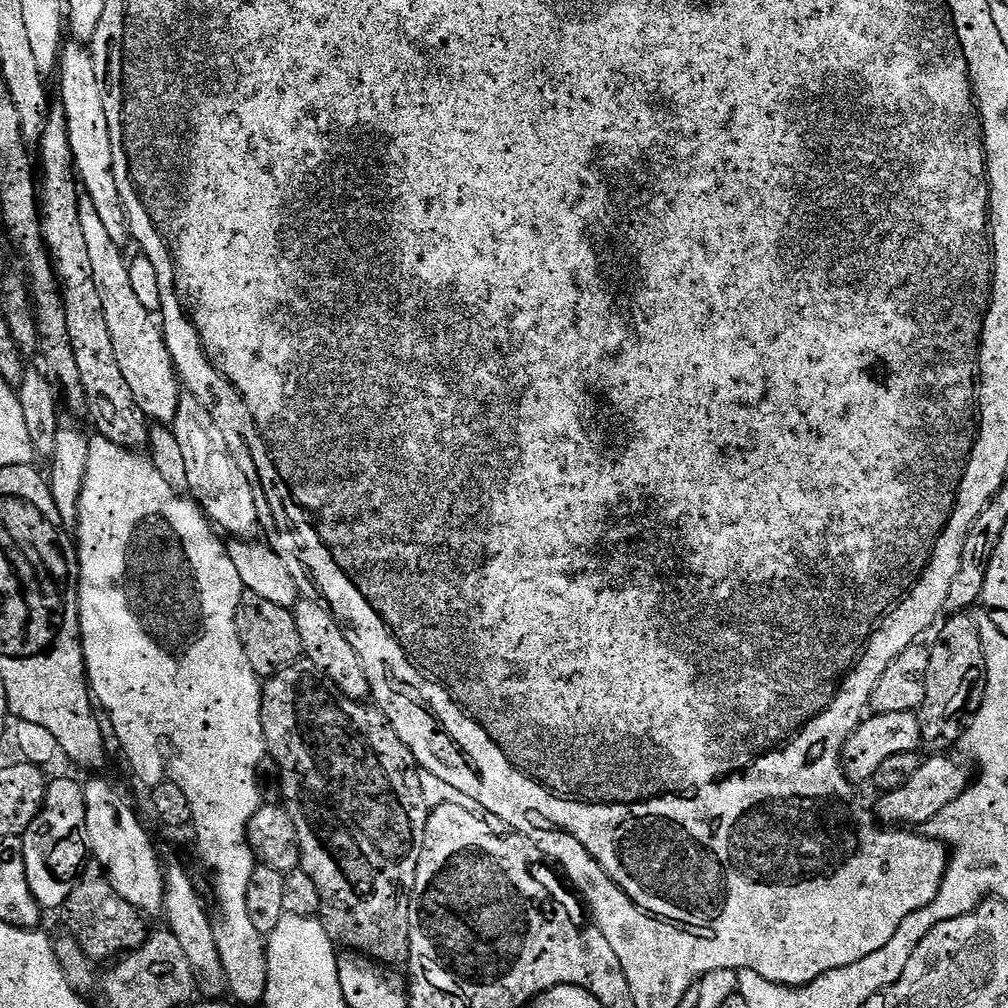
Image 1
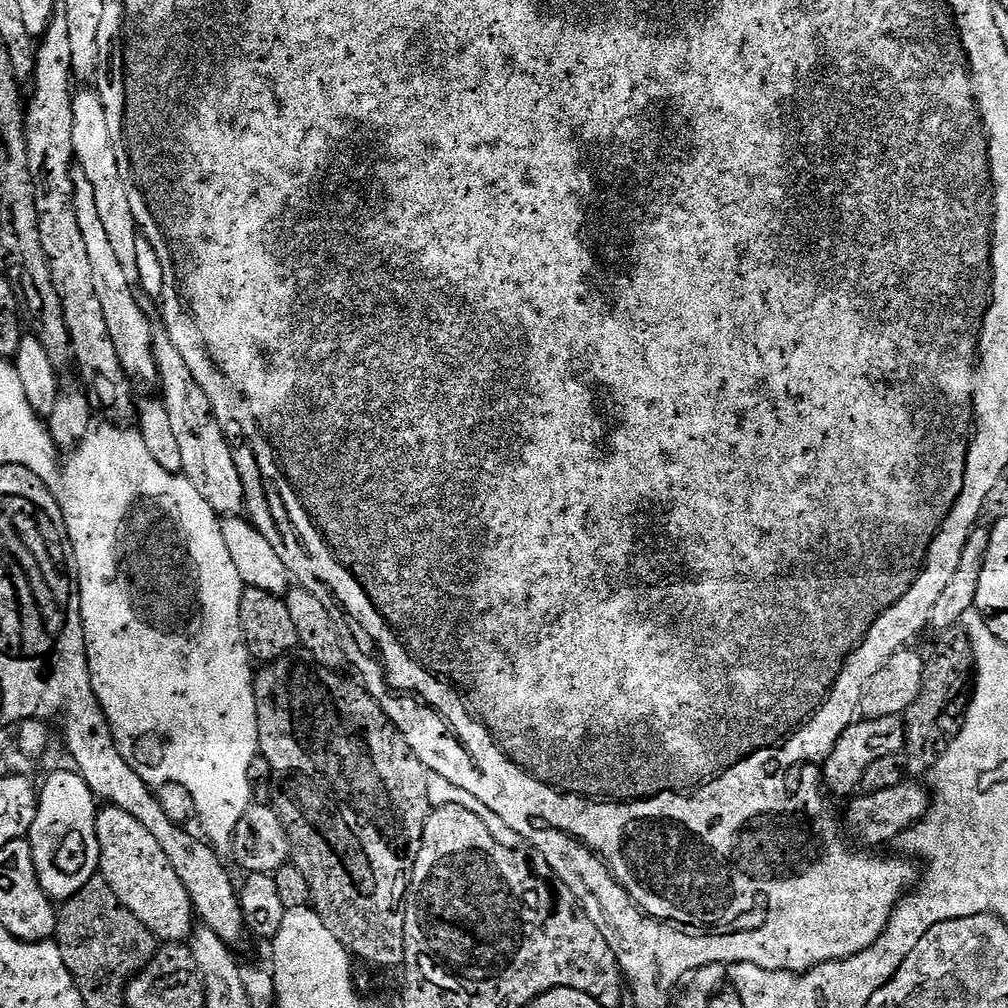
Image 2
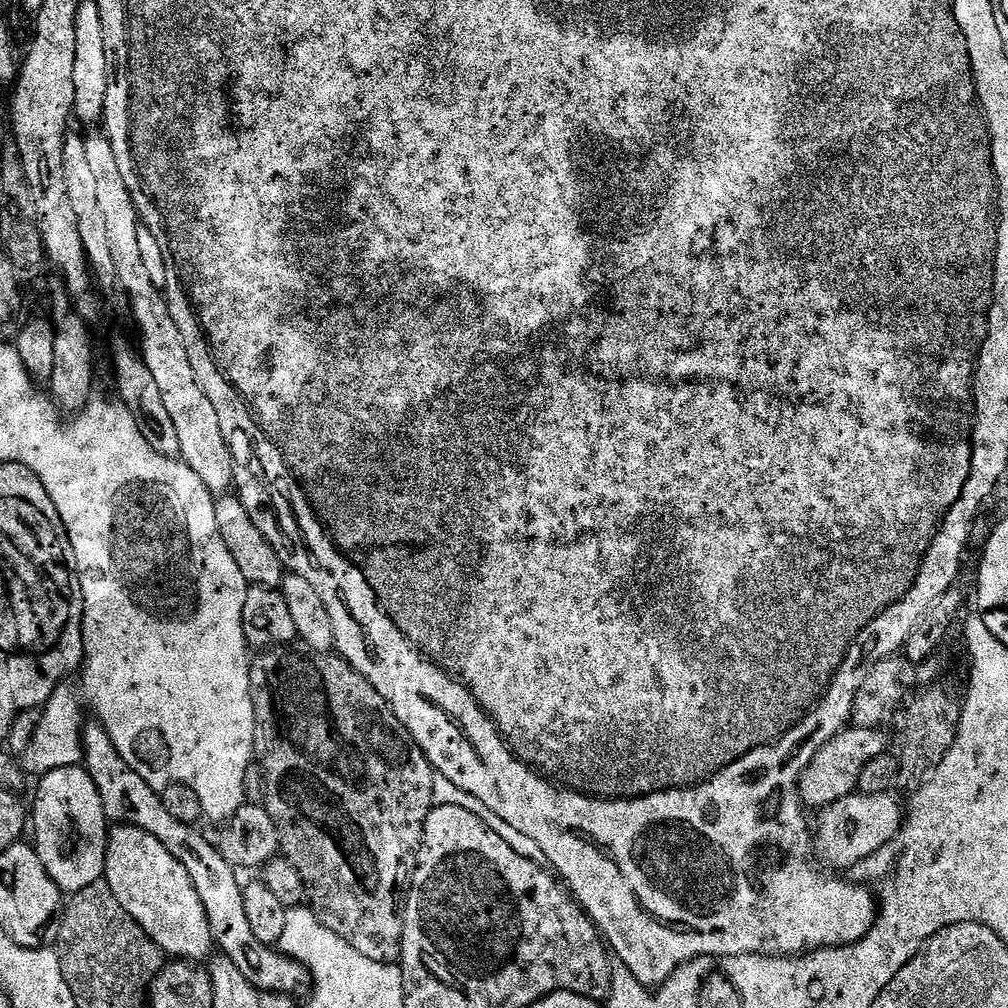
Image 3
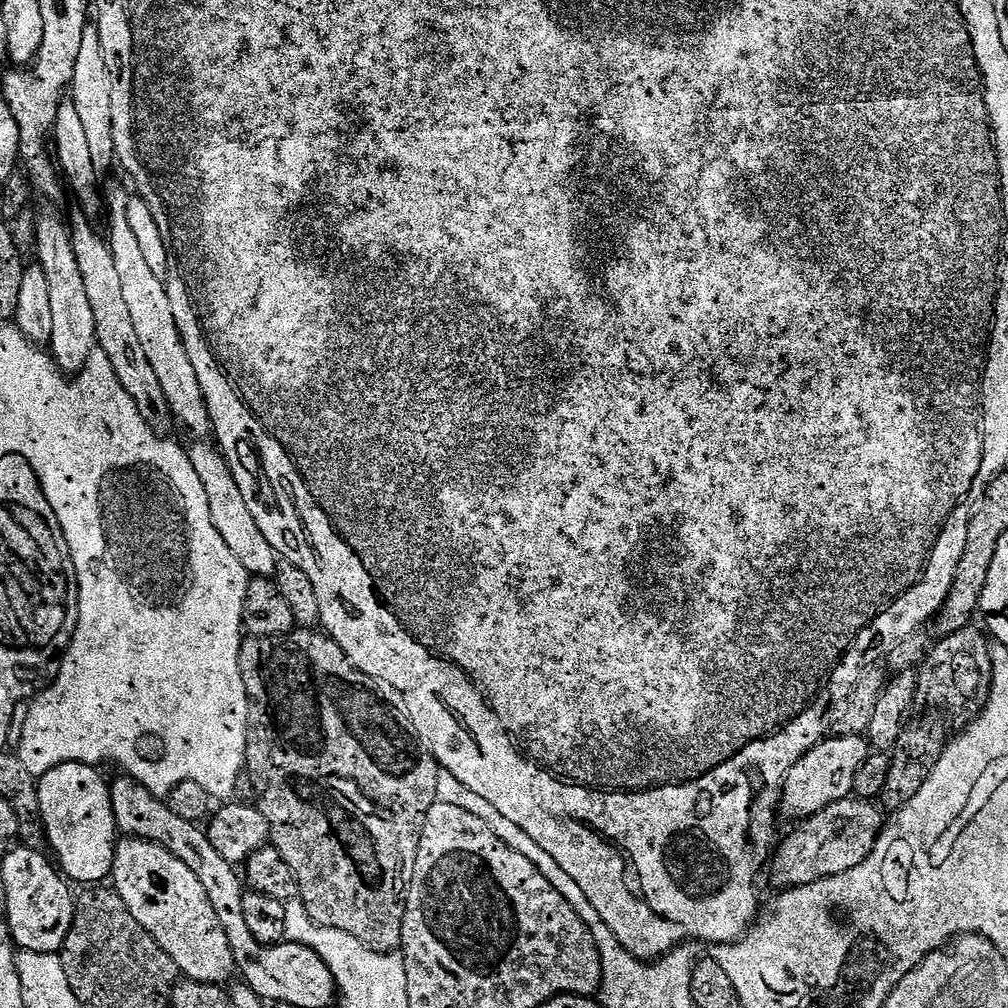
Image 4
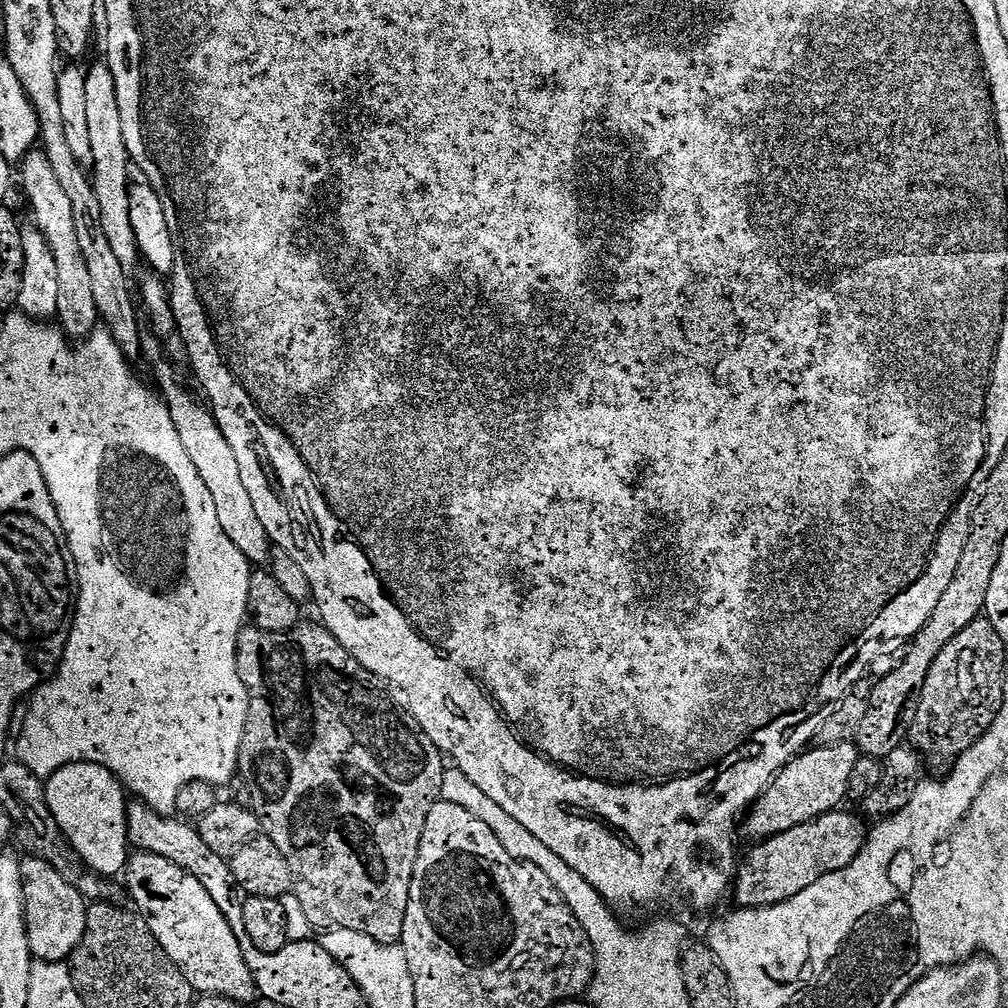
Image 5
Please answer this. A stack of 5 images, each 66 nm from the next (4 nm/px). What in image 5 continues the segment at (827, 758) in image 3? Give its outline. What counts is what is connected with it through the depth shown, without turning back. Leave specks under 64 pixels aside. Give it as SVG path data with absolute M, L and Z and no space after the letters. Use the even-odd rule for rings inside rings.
M852 742L825 748L812 746L795 755L769 782L768 789L756 799L747 813L748 832L753 836L753 841L763 842L769 836L794 830L794 826L802 826L827 812L837 811L843 805L840 803L848 800L850 774L854 774L854 766L861 755L860 749Z

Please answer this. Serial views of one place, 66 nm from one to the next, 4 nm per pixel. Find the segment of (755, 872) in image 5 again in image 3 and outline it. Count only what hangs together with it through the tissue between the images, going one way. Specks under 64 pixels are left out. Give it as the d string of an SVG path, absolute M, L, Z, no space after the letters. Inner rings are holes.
M858 790L853 792L851 796L846 798L838 798L838 802L834 802L830 806L819 809L818 816L820 816L820 821L815 821L814 824L814 852L817 857L821 856L825 860L827 867L832 870L840 870L836 868L852 868L855 869L860 865L863 860L870 858L874 854L878 854L878 850L882 850L882 846L886 846L886 842L890 842L898 834L901 824L904 822L904 817L906 815L905 805L902 803L900 805L901 797L899 795L893 794L892 792L883 792L882 794L862 794Z

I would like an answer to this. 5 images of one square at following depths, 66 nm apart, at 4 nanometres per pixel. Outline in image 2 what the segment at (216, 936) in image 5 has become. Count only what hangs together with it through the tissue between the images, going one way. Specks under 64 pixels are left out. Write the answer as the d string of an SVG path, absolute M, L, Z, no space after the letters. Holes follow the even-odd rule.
M105 805L96 815L95 832L100 846L99 875L106 878L110 890L118 894L122 906L156 936L157 941L178 944L187 941L194 931L192 899L182 886L178 870L162 854L154 834L124 810Z

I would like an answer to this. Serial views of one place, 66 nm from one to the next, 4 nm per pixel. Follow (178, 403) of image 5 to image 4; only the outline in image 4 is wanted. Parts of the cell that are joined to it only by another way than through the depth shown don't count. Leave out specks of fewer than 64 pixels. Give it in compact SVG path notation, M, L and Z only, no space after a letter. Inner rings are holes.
M196 442L193 448L187 449L194 470L198 470L198 478L202 478L202 486L206 486L206 498L210 502L210 518L214 518L214 530L222 534L222 542L230 546L234 558L242 562L242 566L252 578L272 578L276 575L276 551L266 542L266 534L258 530L258 522L250 515L250 509L242 498L242 490L238 490L238 482L234 482L234 474L219 447L208 442Z

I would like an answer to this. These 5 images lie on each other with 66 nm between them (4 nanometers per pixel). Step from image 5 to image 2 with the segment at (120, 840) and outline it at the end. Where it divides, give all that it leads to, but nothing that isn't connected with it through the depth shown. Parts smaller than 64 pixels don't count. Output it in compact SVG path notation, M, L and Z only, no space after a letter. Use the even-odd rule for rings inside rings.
M52 772L38 788L40 805L27 834L34 870L42 890L54 902L69 900L100 870L100 846L95 832L98 801L79 772Z

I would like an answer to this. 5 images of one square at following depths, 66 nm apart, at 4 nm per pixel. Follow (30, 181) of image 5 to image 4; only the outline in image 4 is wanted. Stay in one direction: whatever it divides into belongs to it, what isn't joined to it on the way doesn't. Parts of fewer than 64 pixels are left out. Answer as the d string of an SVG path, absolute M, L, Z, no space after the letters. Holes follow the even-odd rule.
M41 215L36 221L36 242L38 263L43 266L46 280L50 285L50 307L54 334L50 354L60 371L65 374L81 372L92 352L97 351L94 313L82 283L82 270L78 270L78 258L74 258L72 234L67 223L56 216Z

